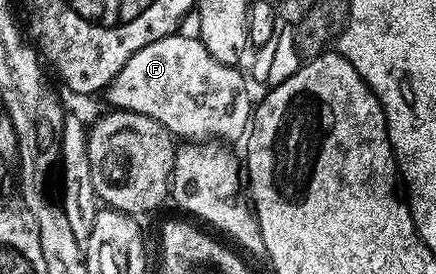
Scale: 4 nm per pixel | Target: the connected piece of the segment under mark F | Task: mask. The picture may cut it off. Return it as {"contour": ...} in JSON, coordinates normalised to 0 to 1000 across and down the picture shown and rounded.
{"contour":[[[394,124],[323,168],[287,241],[257,285],[243,325],[266,398],[291,398],[314,416],[339,420],[378,460],[394,500],[420,518],[530,518],[521,511],[560,507],[580,420],[580,361],[567,325],[567,292],[541,237],[516,237],[489,212],[463,150],[438,131]]]}

